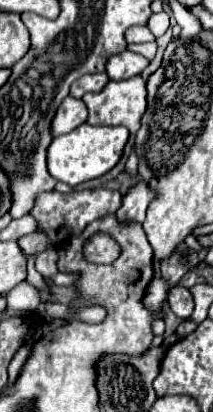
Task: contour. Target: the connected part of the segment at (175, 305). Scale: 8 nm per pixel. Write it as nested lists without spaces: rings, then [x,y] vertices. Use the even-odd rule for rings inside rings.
[[[173,286],[173,288],[169,290],[167,304],[169,304],[169,308],[171,308],[181,320],[185,320],[187,314],[191,314],[191,310],[193,310],[191,292],[189,292],[187,288],[183,288],[183,286]]]

